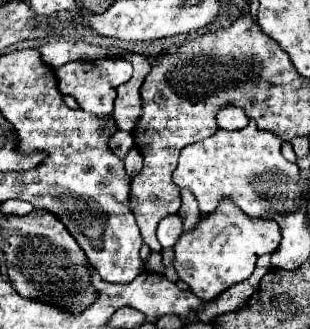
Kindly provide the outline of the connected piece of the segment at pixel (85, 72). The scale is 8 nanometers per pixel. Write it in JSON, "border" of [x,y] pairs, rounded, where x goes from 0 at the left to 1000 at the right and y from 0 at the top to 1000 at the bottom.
{"border":[[[294,185],[294,191],[216,191],[190,210],[177,210],[177,228],[190,240],[190,271],[210,289],[229,289],[255,325],[281,343],[358,343],[365,337],[365,307],[371,307],[371,277],[384,258],[423,240],[429,210],[410,204],[397,185]]]}

